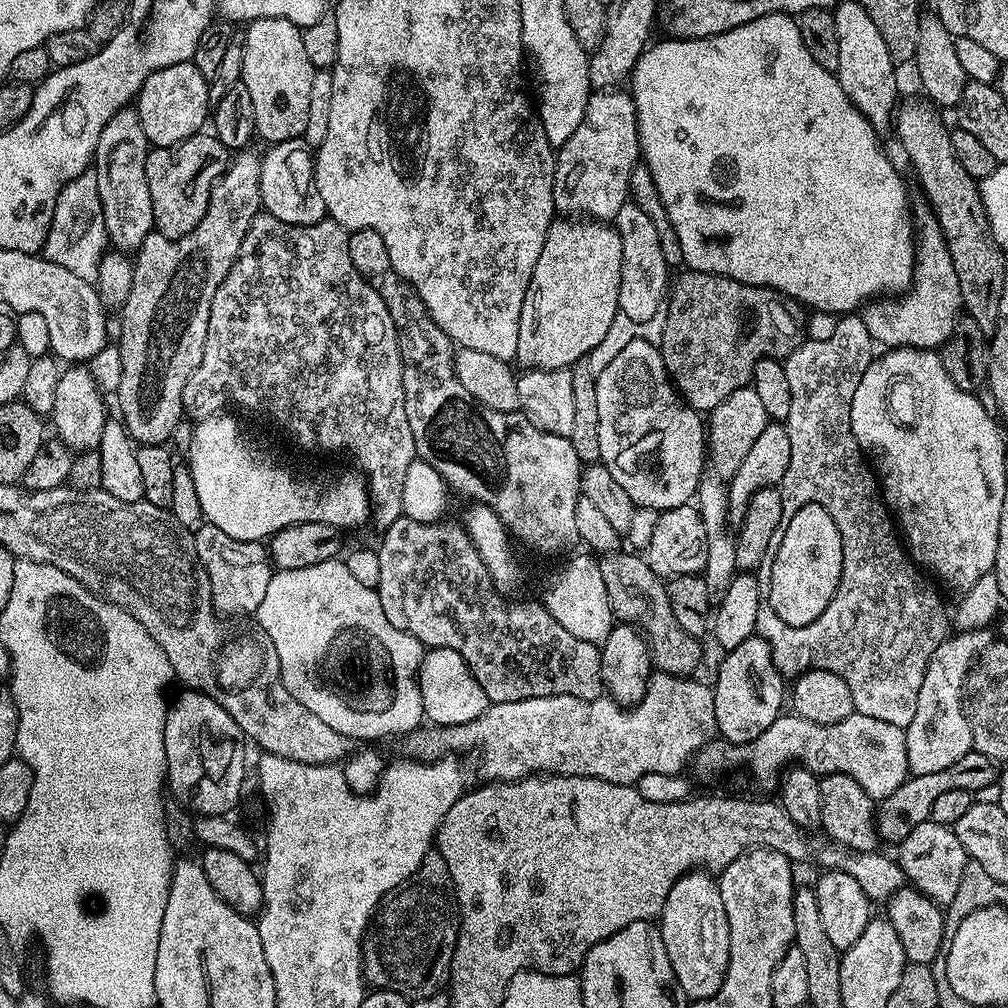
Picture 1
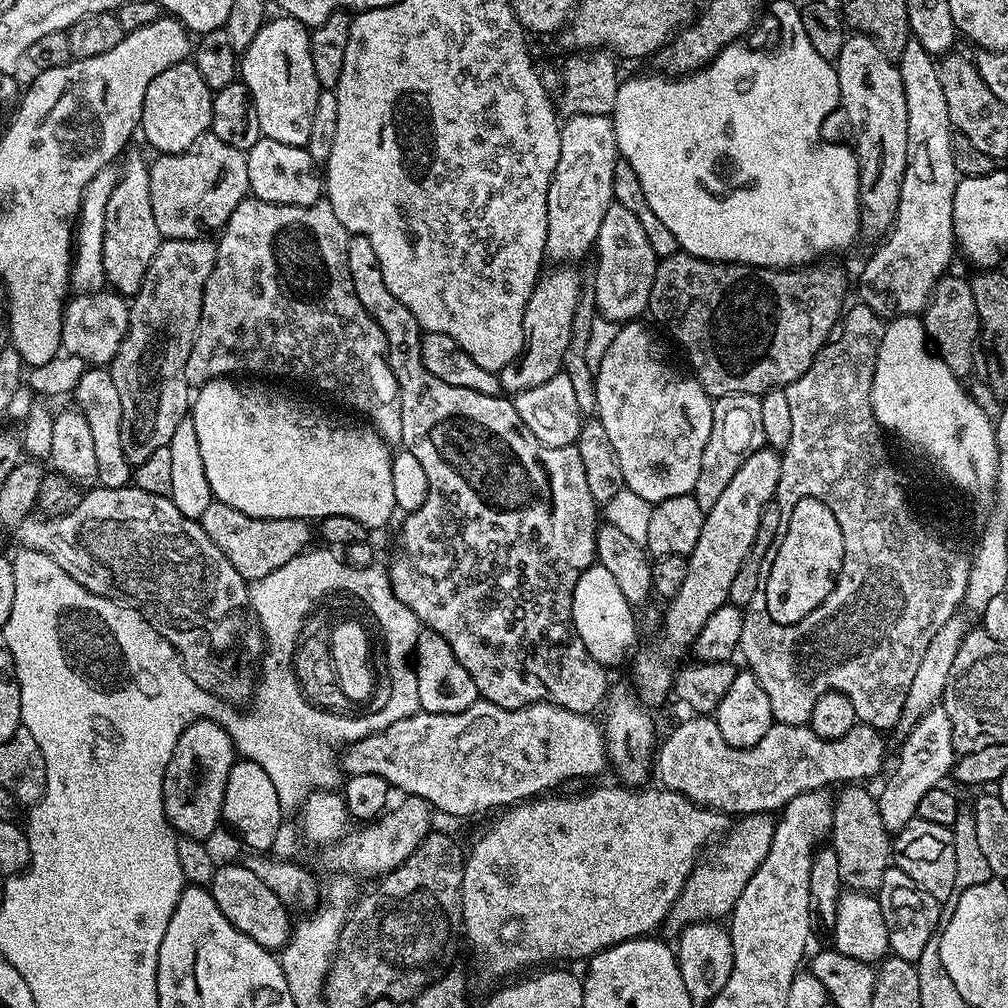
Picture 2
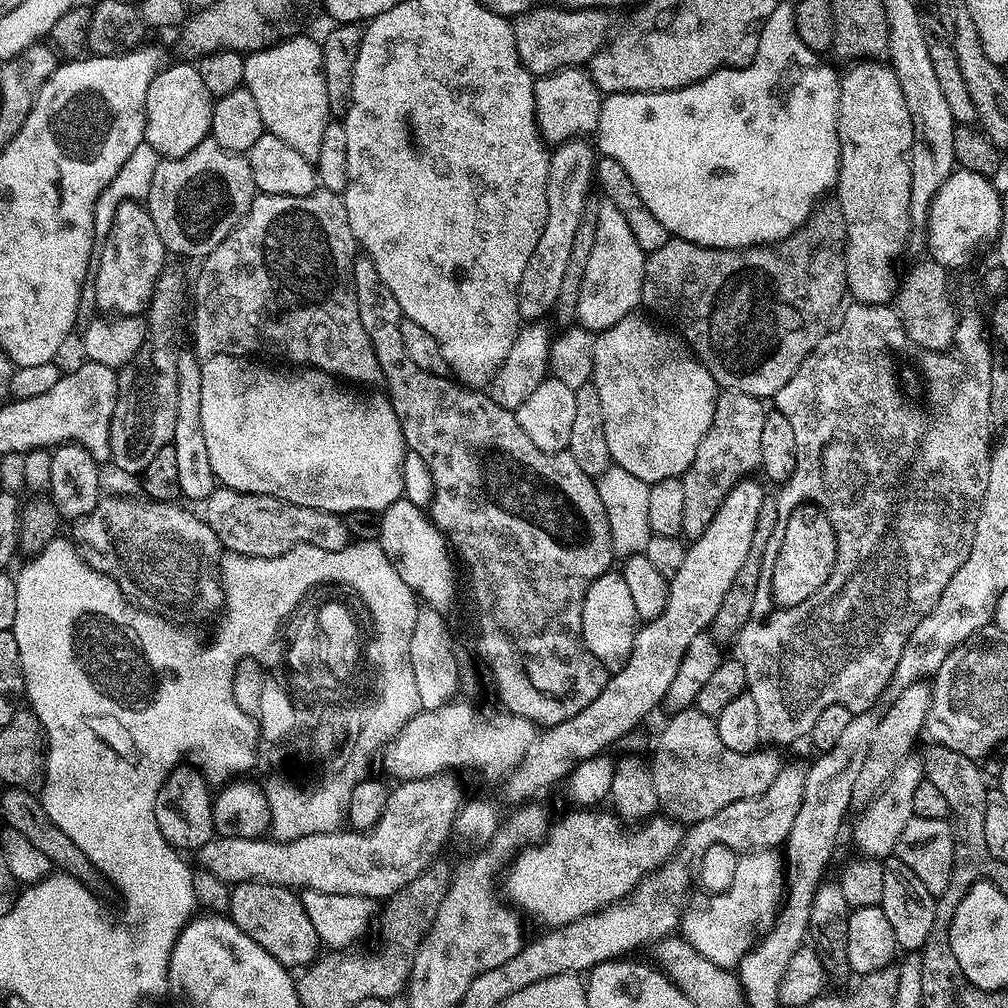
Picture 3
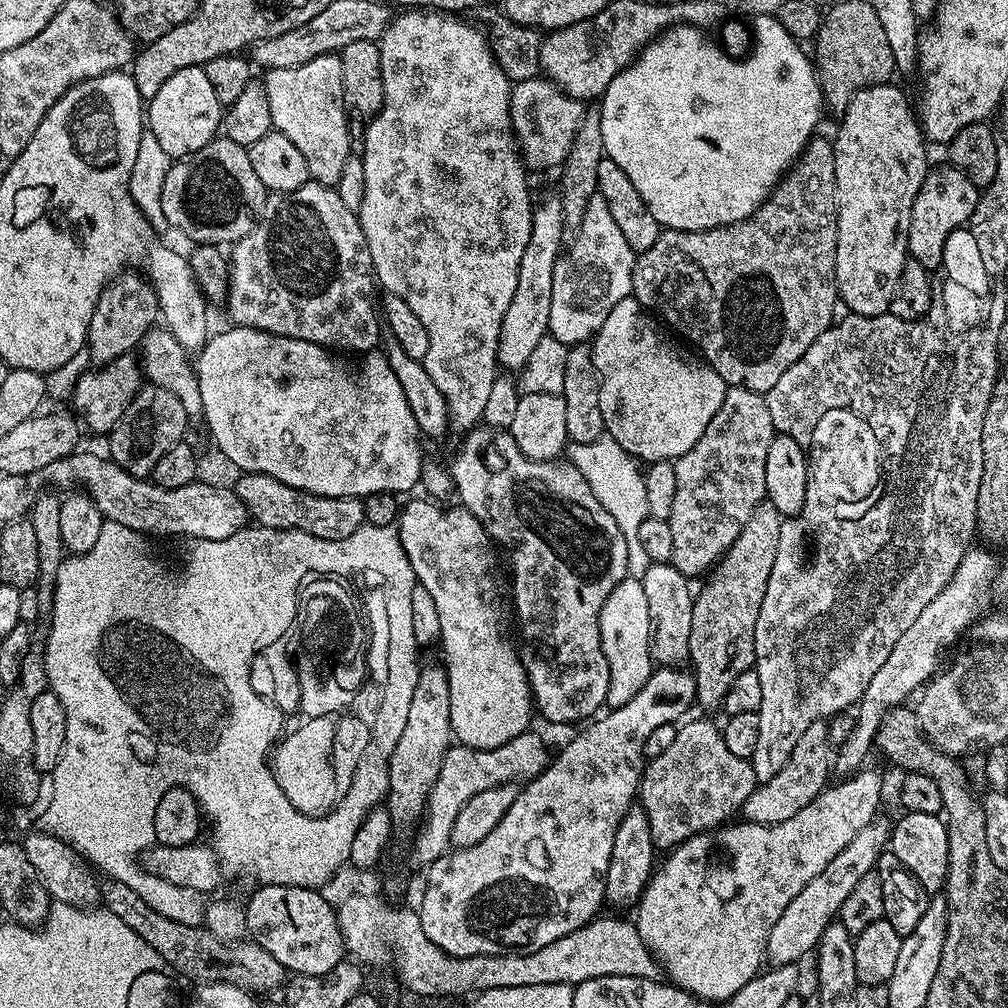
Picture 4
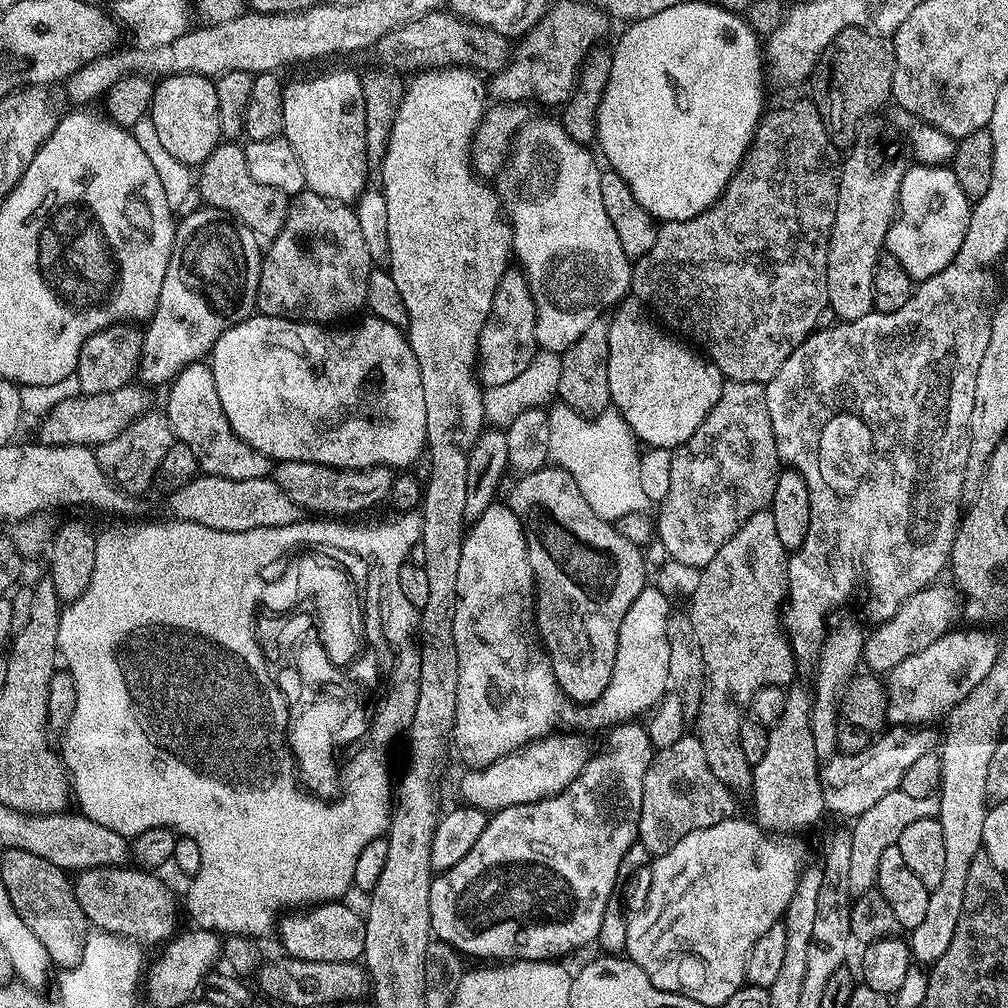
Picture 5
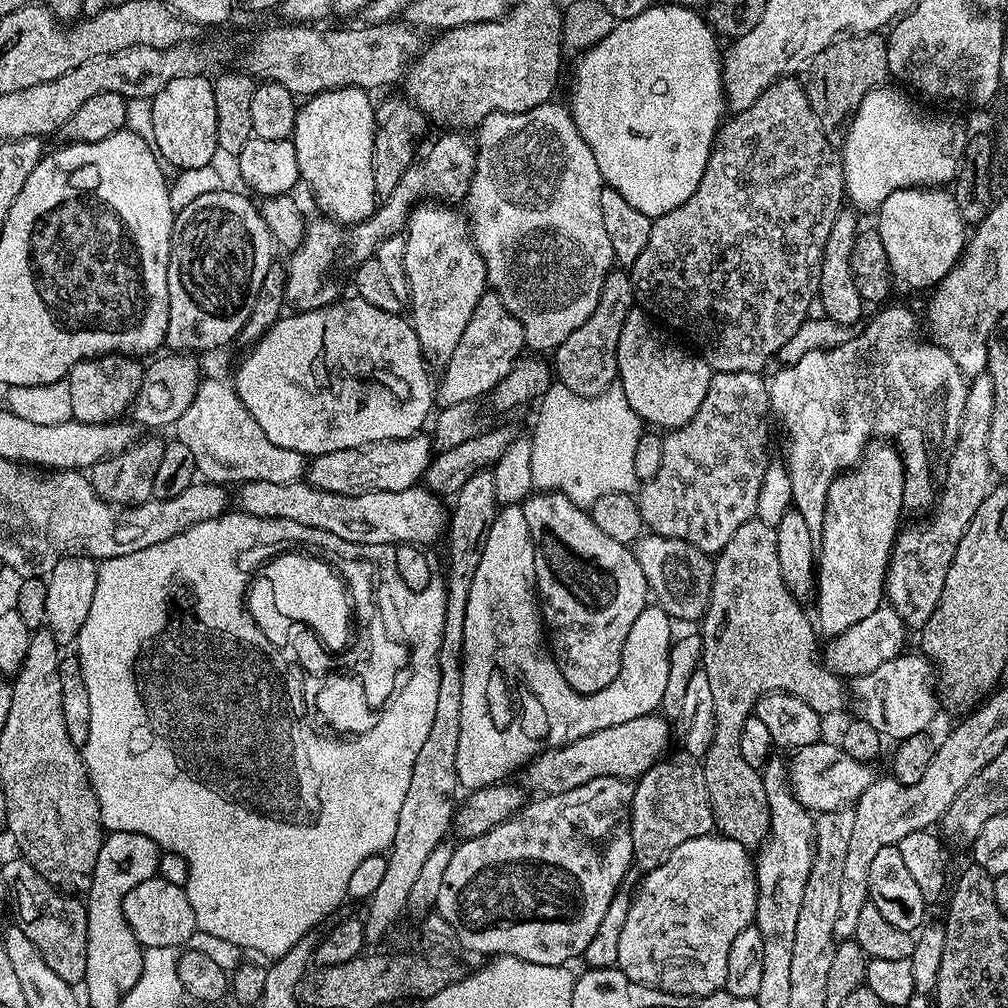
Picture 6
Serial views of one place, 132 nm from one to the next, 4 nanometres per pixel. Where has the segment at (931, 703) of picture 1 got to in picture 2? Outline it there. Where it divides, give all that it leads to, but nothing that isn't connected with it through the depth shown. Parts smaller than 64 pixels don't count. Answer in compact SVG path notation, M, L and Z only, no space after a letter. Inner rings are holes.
M943 706L932 707L930 711L907 732L903 739L904 745L900 748L900 761L897 762L896 769L892 772L892 777L885 782L884 789L878 792L876 796L878 814L882 816L882 822L890 834L899 834L911 820L916 819L918 801L922 799L922 794L941 787L941 785L947 781L944 779L949 779L952 766L958 759L958 753L954 746L954 738L952 737L950 718L946 718L946 710Z

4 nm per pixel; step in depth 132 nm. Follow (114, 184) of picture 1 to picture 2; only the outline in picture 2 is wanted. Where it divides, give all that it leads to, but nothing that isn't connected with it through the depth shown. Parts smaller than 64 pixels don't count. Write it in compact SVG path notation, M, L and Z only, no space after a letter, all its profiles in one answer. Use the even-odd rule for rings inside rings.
M131 152L123 157L120 180L114 186L114 194L110 194L110 202L106 202L106 234L102 238L102 270L107 287L125 298L136 295L162 243L158 222L154 222L154 210L150 210L149 161Z

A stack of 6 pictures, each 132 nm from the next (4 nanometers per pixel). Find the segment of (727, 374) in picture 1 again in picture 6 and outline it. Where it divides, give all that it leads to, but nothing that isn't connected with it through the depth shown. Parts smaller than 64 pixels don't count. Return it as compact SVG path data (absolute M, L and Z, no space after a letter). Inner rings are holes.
M784 76L766 90L762 90L762 94L754 98L754 106L746 106L746 110L729 115L721 123L716 141L712 143L712 153L706 162L706 170L702 174L702 182L698 182L698 190L694 190L694 194L690 194L690 198L686 198L682 206L670 210L670 214L662 214L653 219L650 242L646 242L646 250L642 250L642 254L638 254L638 258L630 265L636 300L644 303L645 305L641 305L657 321L663 322L669 329L677 328L678 331L685 332L697 344L695 345L697 349L704 348L700 350L713 372L763 373L768 359L775 352L782 351L799 334L800 327L808 320L810 302L818 299L826 238L830 238L830 226L834 226L836 217L842 211L840 203L845 203L845 200L844 162L841 153L837 145L826 138L822 130L822 122L818 122L810 106L810 98L806 98L803 83L796 76Z

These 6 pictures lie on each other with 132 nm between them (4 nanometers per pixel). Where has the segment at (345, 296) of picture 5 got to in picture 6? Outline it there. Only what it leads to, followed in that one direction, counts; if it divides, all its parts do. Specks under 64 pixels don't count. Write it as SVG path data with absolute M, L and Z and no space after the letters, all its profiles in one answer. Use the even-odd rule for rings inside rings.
M316 214L313 220L311 217L307 221L301 244L289 255L292 257L286 263L284 273L284 299L291 307L293 304L293 309L309 312L336 303L341 292L339 286L328 277L328 271L331 270L336 255L341 255L345 241L345 229L337 221L323 214Z

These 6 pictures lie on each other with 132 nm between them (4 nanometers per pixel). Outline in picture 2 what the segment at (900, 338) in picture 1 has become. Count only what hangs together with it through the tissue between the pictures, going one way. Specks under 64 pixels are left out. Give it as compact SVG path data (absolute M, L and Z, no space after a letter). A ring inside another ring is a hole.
M915 38L906 42L898 61L902 90L906 90L906 170L902 178L902 190L898 198L896 220L879 241L876 253L864 264L864 280L872 288L864 288L859 299L874 314L882 318L920 316L928 307L928 300L936 283L949 271L952 255L957 255L954 234L954 190L958 173L952 153L950 110L946 110L946 98L942 94L942 78L937 61Z

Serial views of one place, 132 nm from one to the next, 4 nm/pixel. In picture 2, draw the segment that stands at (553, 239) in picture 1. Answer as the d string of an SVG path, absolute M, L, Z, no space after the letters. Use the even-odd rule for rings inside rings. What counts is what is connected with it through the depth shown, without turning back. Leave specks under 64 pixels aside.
M552 266L537 280L530 302L526 302L522 350L514 362L502 366L498 373L500 387L505 393L515 394L530 390L530 386L542 386L542 382L550 382L550 378L562 370L562 358L566 354L566 346L570 346L574 310L578 307L582 281L581 273L574 269L572 266Z

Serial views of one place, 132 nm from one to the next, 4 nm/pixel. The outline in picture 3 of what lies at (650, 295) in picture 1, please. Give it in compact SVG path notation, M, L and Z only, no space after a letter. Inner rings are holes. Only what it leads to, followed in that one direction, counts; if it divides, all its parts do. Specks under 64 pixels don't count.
M607 198L600 200L598 210L597 238L594 240L594 250L587 259L585 277L582 278L581 294L578 299L576 319L579 327L587 328L593 334L605 332L614 322L622 322L622 318L633 315L641 307L642 282L644 281L644 261L646 254L638 241L634 239L634 233L626 223L626 217L620 213L618 206Z

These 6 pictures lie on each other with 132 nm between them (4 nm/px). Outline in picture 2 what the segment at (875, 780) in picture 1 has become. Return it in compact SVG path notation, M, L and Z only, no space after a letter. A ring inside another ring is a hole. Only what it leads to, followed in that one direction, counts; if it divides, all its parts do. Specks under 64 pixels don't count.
M692 714L689 720L684 720L668 737L661 739L658 744L658 751L654 756L654 772L658 777L659 783L663 787L670 789L671 792L682 794L686 798L690 798L690 802L701 804L704 808L713 808L716 812L731 814L733 817L749 816L751 812L766 812L776 814L783 810L791 800L798 798L798 794L803 792L814 792L817 790L827 789L828 784L843 785L845 782L868 782L871 776L876 776L884 768L884 740L879 731L869 726L869 724L857 723L850 730L850 734L842 734L842 738L834 738L833 740L823 740L818 738L818 734L814 734L814 730L803 724L777 724L773 723L770 730L766 730L766 738L762 738L762 742L758 742L749 748L735 748L726 742L726 738L722 738L722 730L718 730L715 719L708 714Z

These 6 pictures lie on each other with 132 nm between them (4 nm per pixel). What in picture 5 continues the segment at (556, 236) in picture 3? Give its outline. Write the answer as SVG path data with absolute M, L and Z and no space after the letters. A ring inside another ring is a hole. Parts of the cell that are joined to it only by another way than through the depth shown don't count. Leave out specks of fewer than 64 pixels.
M509 266L502 274L502 282L494 294L486 326L479 336L480 367L478 375L481 383L488 388L502 386L513 378L518 378L530 364L538 351L536 343L536 306L528 279L519 267Z

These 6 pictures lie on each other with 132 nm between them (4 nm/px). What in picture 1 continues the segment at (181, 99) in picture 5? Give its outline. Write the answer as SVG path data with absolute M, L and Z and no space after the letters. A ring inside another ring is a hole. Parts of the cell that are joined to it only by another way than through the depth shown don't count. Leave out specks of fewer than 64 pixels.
M190 62L166 66L146 78L134 107L149 145L173 148L205 127L210 116L208 82L209 77L201 74Z

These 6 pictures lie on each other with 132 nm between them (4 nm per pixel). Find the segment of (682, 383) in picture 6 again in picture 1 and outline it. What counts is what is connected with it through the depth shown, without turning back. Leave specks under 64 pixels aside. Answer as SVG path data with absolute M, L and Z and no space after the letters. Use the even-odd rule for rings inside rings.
M639 339L630 342L610 361L610 366L606 366L606 370L602 370L602 374L596 377L596 389L598 390L599 463L606 465L610 472L614 474L617 482L622 485L622 490L626 490L626 494L630 494L632 501L639 507L663 510L689 503L695 497L701 476L705 475L706 472L706 424L702 419L701 413L690 407L689 404L684 403L672 381L668 379L668 372L664 369L664 359L659 347L652 344L649 340Z

